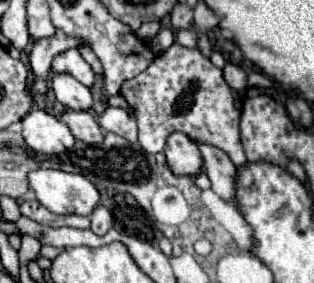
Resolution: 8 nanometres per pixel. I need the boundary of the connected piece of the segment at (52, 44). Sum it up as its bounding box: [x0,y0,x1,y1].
[30,36,86,92]

